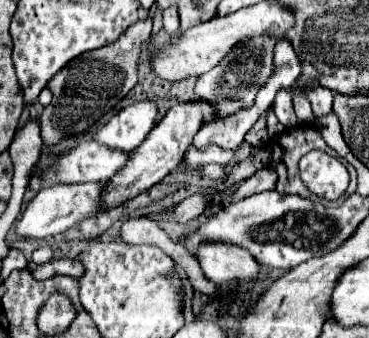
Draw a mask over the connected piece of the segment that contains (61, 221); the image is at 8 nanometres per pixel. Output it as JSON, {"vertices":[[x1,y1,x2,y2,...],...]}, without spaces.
{"vertices":[[78,183,78,185,52,185,40,189,40,193,28,201,22,217,16,223,16,235,26,239,46,239,58,233,64,233,66,229,74,227,76,223,84,221,86,217,92,217,98,209,102,183]]}

